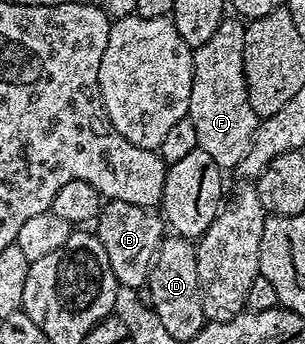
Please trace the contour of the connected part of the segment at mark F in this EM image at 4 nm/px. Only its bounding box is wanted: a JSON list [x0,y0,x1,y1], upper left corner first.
[187,18,259,170]

